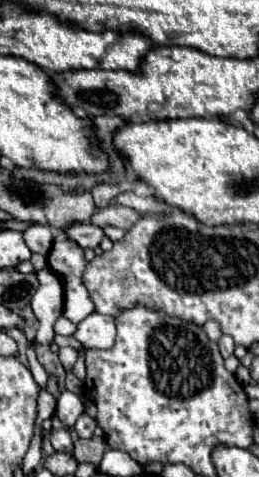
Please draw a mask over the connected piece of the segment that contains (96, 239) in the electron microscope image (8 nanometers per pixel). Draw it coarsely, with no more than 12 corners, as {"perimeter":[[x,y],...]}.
{"perimeter":[[72,225],[68,237],[82,249],[96,249],[104,235],[96,225]]}

